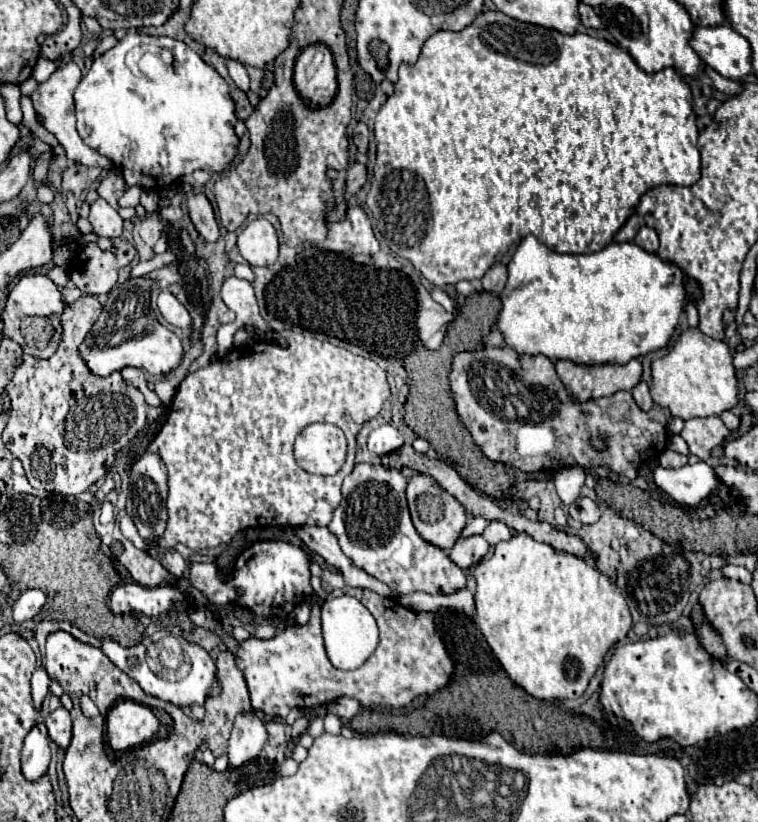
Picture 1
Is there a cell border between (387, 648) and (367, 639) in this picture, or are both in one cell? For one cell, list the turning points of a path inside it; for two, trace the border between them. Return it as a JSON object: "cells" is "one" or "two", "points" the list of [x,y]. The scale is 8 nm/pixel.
{"cells":"two","points":[[342,670],[355,670],[355,668],[362,666],[367,661],[367,658],[371,657],[379,643],[379,631],[376,620],[361,601]]}

